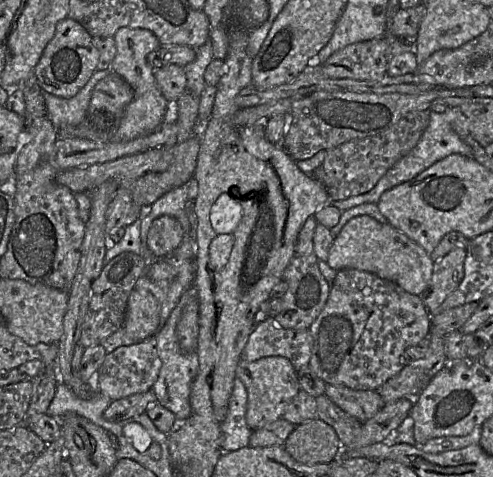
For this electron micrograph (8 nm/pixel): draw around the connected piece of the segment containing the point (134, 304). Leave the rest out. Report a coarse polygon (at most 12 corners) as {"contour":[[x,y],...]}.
{"contour":[[134,288],[123,328],[142,342],[159,330],[160,305]]}

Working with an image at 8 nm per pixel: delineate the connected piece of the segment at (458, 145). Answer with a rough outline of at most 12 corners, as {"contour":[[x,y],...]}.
{"contour":[[430,110],[417,145],[369,192],[330,201],[341,212],[377,204],[381,195],[414,179],[451,154],[472,148],[452,127],[455,112]]}

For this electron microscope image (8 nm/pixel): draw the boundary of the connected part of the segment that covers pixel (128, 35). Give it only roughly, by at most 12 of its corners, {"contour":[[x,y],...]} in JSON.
{"contour":[[148,29],[113,35],[114,73],[133,89],[111,142],[157,129],[170,102],[147,55],[160,45]]}

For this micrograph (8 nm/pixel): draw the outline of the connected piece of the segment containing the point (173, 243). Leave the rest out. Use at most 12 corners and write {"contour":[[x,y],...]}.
{"contour":[[173,216],[152,222],[147,247],[155,258],[172,255],[184,231]]}

